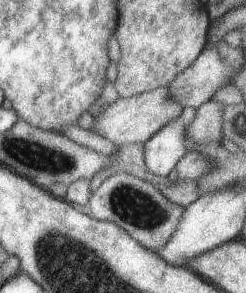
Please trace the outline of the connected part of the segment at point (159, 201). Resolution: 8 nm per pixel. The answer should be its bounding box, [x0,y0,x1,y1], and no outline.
[85,172,185,253]

